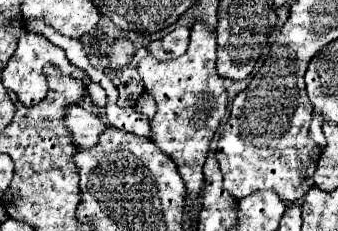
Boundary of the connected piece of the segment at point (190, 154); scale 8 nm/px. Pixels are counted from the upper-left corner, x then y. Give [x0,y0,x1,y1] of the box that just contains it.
[139,23,229,207]

